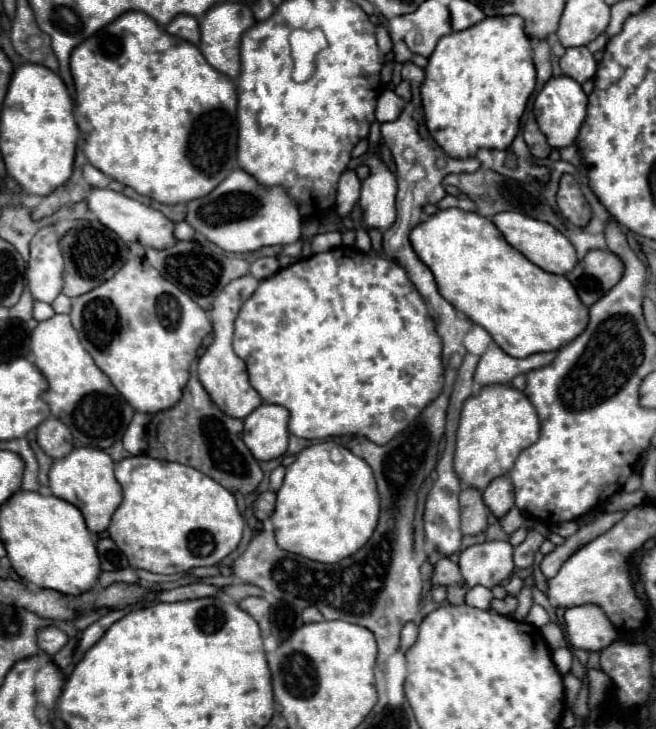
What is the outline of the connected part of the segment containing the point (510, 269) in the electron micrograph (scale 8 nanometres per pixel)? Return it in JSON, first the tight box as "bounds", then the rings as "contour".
{"bounds":[410,210,588,358],"contour":[[[438,210],[410,232],[410,242],[432,270],[442,298],[482,326],[514,358],[558,350],[586,328],[588,310],[578,302],[574,286],[564,276],[534,266],[502,238],[492,220],[478,212]]]}

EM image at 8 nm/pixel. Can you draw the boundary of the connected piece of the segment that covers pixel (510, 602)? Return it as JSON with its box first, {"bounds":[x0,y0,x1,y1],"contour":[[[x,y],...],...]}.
{"bounds":[492,596,518,614],"contour":[[[506,596],[504,600],[492,600],[492,608],[498,614],[512,614],[518,608],[518,598],[516,596]]]}

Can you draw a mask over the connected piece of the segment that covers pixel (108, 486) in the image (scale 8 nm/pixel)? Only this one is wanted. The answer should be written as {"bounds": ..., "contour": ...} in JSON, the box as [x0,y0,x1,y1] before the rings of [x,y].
{"bounds":[50,448,122,534],"contour":[[[74,448],[68,456],[54,460],[50,468],[50,490],[54,496],[74,504],[94,534],[108,528],[114,510],[122,502],[122,486],[114,478],[114,462],[100,448]]]}

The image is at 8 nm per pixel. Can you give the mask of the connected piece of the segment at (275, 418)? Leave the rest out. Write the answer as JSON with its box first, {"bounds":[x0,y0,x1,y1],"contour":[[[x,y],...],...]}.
{"bounds":[244,404,290,460],"contour":[[[260,404],[244,418],[244,442],[256,460],[280,458],[288,448],[290,412],[278,404]]]}

